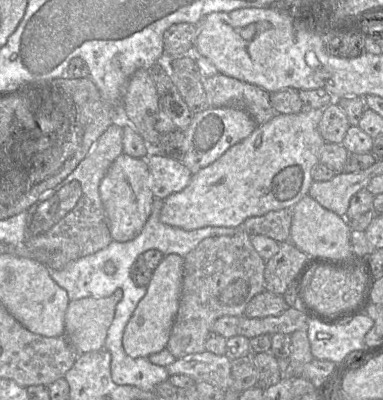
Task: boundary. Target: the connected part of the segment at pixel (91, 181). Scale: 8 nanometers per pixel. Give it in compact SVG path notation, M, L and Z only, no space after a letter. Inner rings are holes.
M111 124L101 135L92 151L56 187L45 191L26 211L25 245L53 251L48 269L62 269L70 262L104 249L111 241L99 186L113 161L123 153L122 127Z

